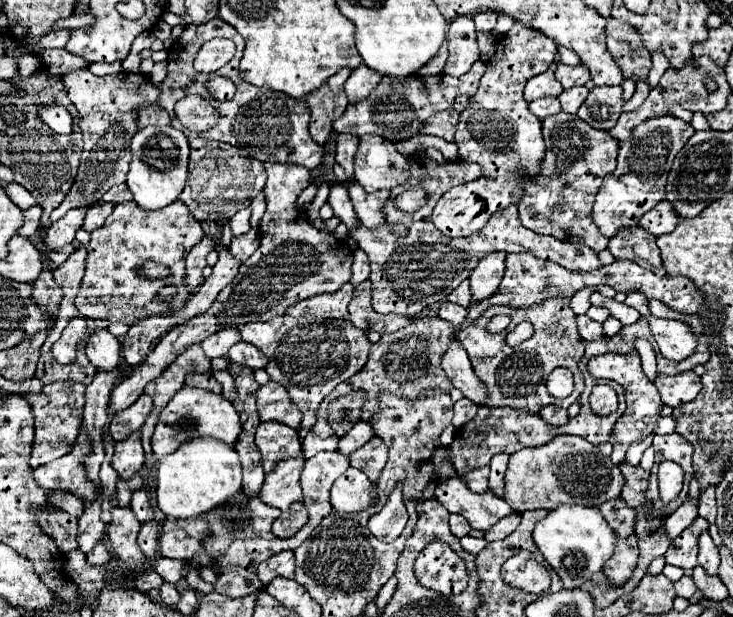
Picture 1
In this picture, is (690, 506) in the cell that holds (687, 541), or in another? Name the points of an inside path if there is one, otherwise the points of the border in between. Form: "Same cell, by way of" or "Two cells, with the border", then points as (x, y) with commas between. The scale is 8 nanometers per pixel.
Two cells, with the border (672, 540), (675, 539), (675, 537), (678, 537), (691, 523), (693, 523), (693, 521), (698, 516)

